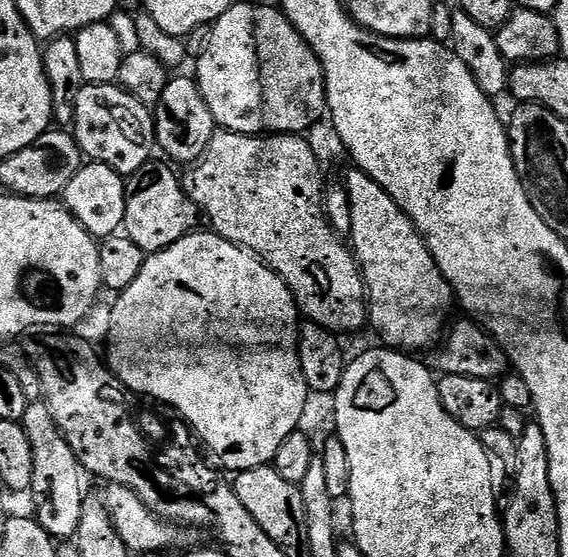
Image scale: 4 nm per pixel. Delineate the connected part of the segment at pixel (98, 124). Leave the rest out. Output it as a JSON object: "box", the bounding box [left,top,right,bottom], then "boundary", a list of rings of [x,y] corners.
{"box":[71,84,157,176],"boundary":[[[86,84],[75,100],[71,133],[88,161],[107,164],[122,176],[139,172],[155,154],[157,128],[150,107],[144,106],[117,84]]]}

